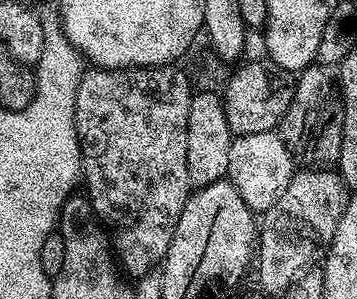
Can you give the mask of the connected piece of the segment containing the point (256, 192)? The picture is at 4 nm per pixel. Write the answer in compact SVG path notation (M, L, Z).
M277 130L263 134L234 136L231 151L227 157L227 179L233 183L235 190L239 190L239 196L243 198L243 202L247 202L247 206L253 213L263 214L267 210L271 210L271 206L275 206L275 198L279 198L279 194L283 194L283 190L287 190L287 186L295 174L295 167L293 168L295 156L294 153L292 156L289 152L292 152L290 145L283 142L280 131Z

